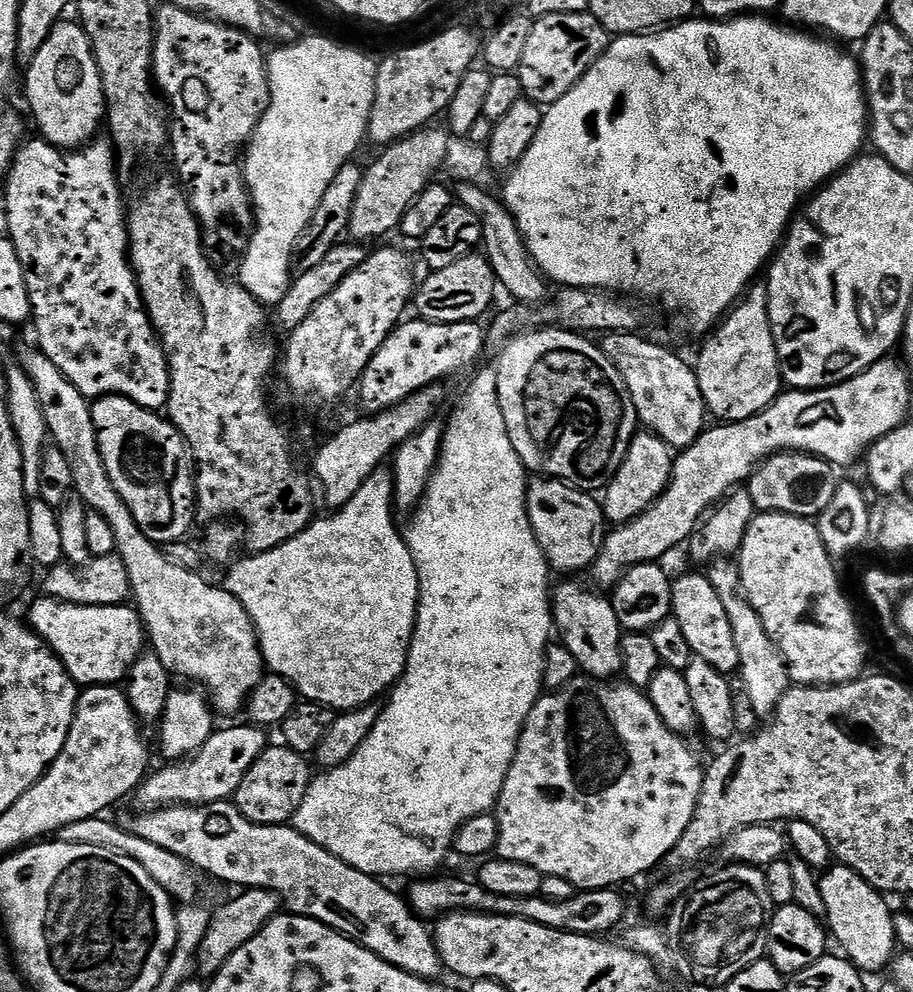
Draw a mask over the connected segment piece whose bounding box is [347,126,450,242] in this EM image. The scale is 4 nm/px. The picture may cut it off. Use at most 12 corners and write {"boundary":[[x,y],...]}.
{"boundary":[[443,127],[387,145],[350,210],[347,235],[399,229],[448,156]]}

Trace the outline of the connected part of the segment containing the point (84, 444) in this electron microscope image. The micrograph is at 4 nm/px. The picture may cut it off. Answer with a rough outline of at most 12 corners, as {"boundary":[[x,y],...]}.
{"boundary":[[42,351],[18,359],[73,493],[114,534],[151,651],[241,711],[266,675],[242,602],[142,534],[92,405]]}

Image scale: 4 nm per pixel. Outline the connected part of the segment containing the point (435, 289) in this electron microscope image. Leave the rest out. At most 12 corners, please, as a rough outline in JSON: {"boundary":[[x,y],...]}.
{"boundary":[[475,252],[429,271],[414,292],[430,322],[481,319],[498,290]]}

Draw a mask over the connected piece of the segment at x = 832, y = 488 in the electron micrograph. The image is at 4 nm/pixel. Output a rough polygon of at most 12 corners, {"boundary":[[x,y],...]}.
{"boundary":[[778,452],[746,481],[757,513],[818,518],[837,469]]}

